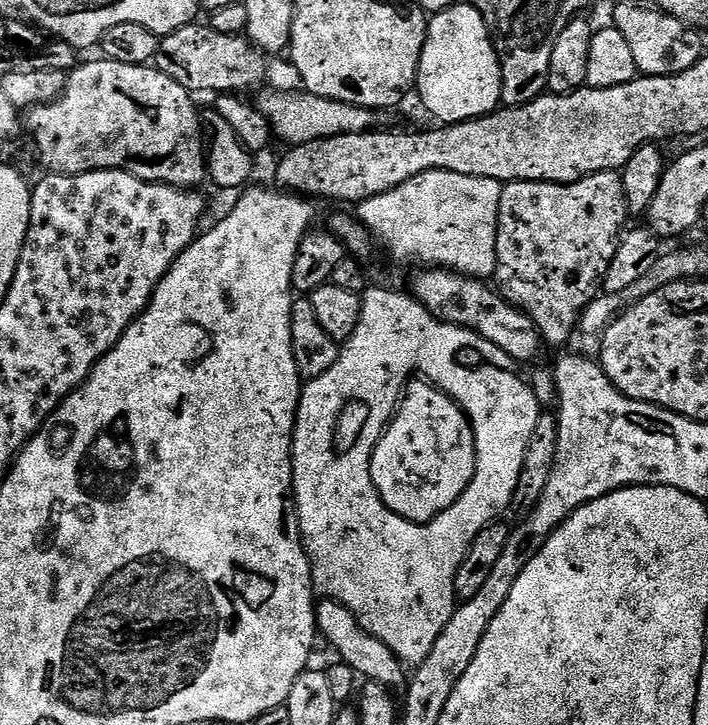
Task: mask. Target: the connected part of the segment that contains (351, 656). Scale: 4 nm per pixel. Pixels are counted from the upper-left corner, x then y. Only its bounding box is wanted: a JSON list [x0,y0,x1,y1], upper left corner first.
[316,599,408,692]

